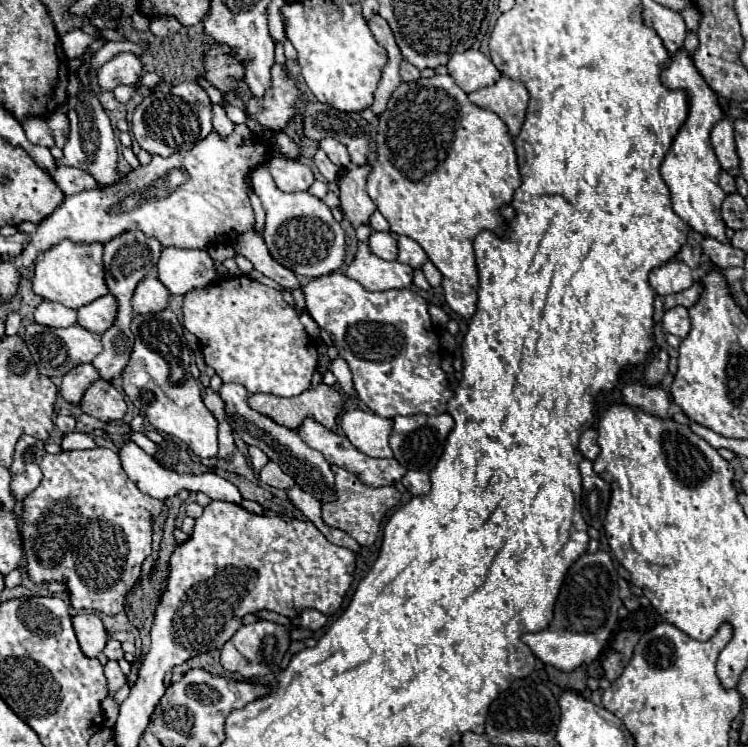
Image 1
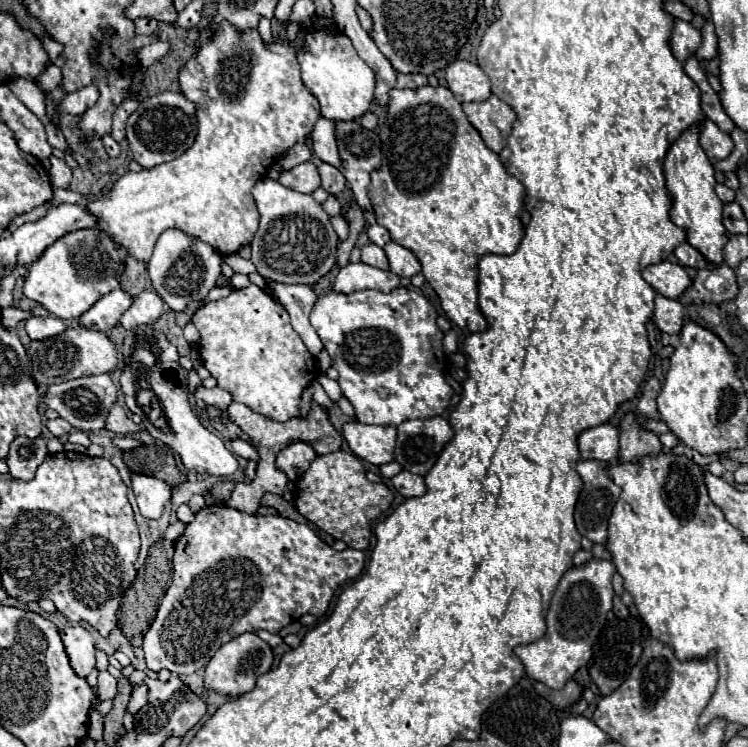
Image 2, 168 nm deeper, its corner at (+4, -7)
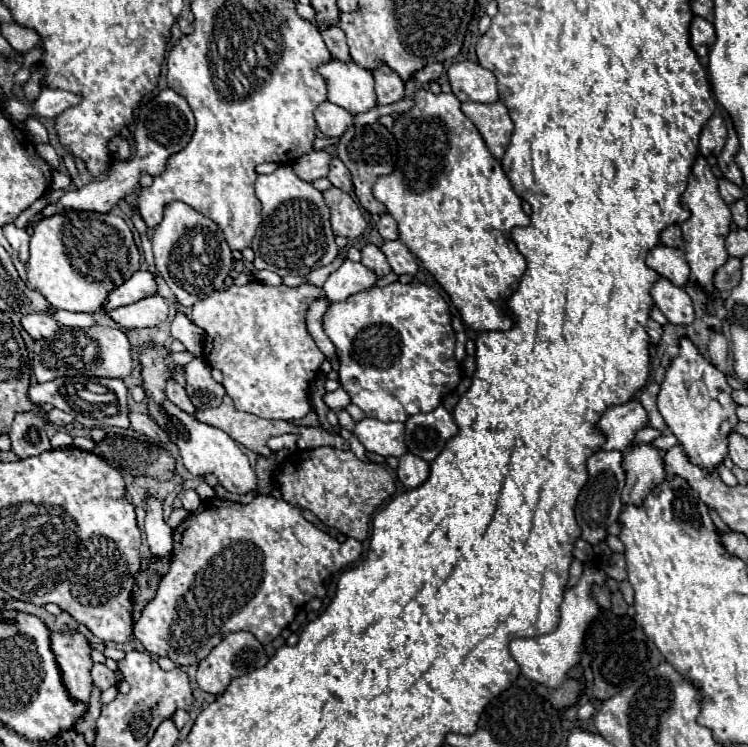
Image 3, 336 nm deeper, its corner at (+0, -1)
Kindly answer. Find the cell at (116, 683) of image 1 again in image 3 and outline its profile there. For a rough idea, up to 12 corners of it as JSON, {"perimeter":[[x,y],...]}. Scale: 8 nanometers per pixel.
{"perimeter":[[93,665],[91,677],[101,691],[117,683],[107,665]]}

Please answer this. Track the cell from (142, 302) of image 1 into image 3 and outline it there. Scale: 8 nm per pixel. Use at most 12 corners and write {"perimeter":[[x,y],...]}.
{"perimeter":[[161,295],[109,311],[123,329],[155,327],[167,319]]}

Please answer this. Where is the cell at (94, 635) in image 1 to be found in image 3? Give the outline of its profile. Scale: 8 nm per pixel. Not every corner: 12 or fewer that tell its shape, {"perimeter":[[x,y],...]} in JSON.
{"perimeter":[[51,633],[71,697],[89,703],[91,645],[83,633]]}

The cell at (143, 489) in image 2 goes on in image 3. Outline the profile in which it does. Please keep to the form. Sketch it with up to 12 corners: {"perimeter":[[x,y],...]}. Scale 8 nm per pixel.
{"perimeter":[[147,497],[145,535],[155,557],[169,557],[173,529],[163,521],[163,501]]}

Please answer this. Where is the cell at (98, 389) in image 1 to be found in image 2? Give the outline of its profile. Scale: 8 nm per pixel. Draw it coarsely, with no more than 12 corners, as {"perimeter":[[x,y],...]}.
{"perimeter":[[115,403],[107,417],[107,429],[117,435],[143,431]]}

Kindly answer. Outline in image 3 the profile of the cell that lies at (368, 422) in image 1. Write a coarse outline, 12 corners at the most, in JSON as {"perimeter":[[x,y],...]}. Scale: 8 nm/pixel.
{"perimeter":[[365,417],[353,429],[369,453],[401,457],[403,423]]}

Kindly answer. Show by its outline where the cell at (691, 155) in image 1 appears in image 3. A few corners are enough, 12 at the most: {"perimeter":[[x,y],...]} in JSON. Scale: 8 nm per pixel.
{"perimeter":[[703,155],[691,167],[681,223],[691,277],[707,293],[727,263],[731,211]]}

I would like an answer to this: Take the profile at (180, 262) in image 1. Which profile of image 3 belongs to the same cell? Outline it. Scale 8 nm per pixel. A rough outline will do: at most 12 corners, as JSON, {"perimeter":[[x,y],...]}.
{"perimeter":[[181,201],[151,241],[179,305],[209,297],[233,269],[219,227]]}

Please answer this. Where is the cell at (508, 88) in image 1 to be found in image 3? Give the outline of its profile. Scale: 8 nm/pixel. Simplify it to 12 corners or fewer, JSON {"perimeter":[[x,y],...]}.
{"perimeter":[[467,101],[461,109],[501,159],[513,133],[505,103]]}

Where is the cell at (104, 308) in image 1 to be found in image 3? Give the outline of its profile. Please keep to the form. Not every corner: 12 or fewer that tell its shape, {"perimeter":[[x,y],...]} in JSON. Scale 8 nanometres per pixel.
{"perimeter":[[149,271],[115,287],[103,311],[131,305],[157,291]]}

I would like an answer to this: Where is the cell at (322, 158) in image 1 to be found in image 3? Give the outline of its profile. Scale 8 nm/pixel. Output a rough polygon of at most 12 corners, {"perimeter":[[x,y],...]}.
{"perimeter":[[337,157],[327,179],[347,193],[353,189],[349,169]]}

